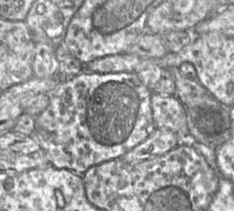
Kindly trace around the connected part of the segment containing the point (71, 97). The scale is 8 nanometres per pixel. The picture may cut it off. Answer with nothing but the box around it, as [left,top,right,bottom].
[33,70,156,175]

